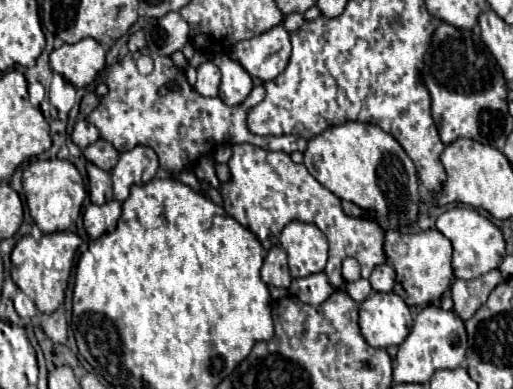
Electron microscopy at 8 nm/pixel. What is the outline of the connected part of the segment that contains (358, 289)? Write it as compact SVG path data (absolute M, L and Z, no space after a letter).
M360 278L360 280L356 280L356 282L350 282L350 284L346 286L346 292L348 292L358 304L362 304L362 302L372 294L372 286L370 286L368 280Z

